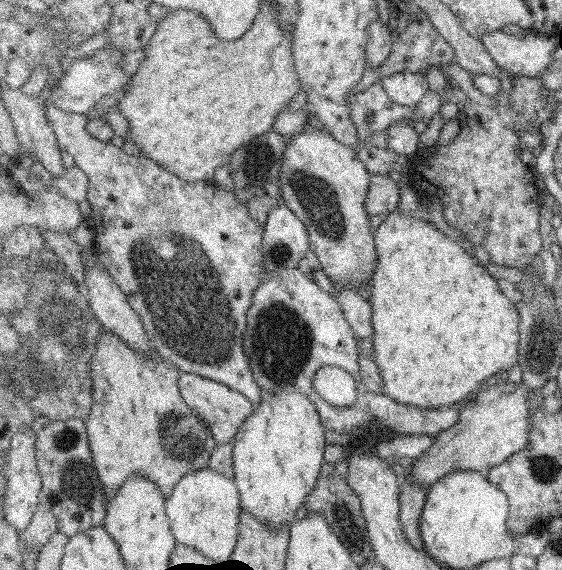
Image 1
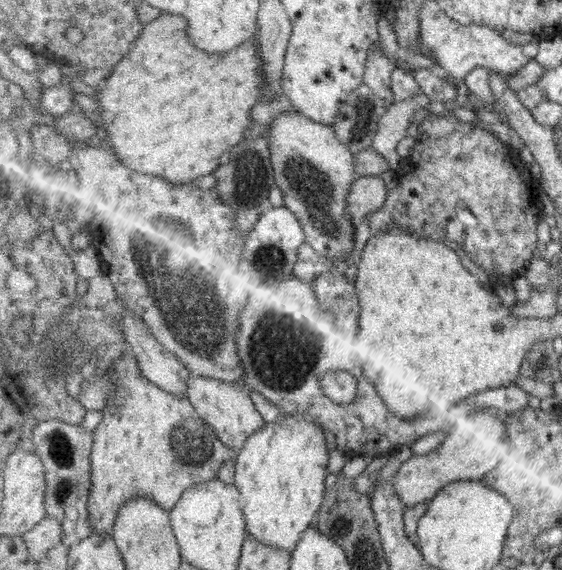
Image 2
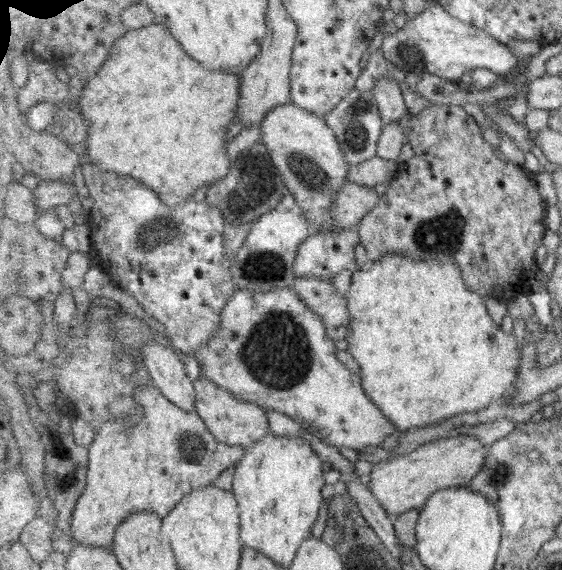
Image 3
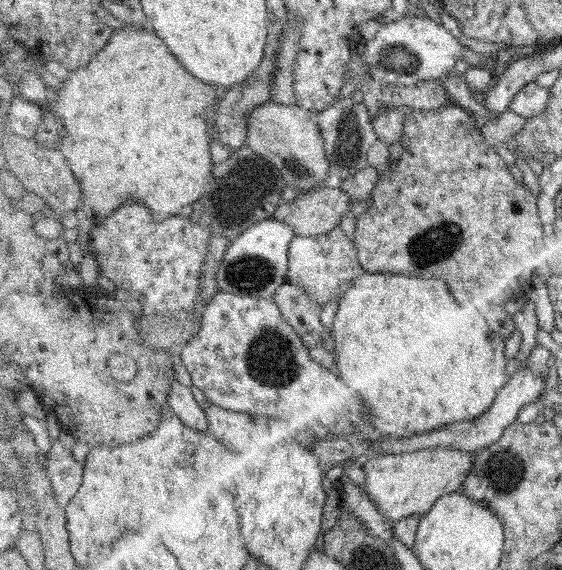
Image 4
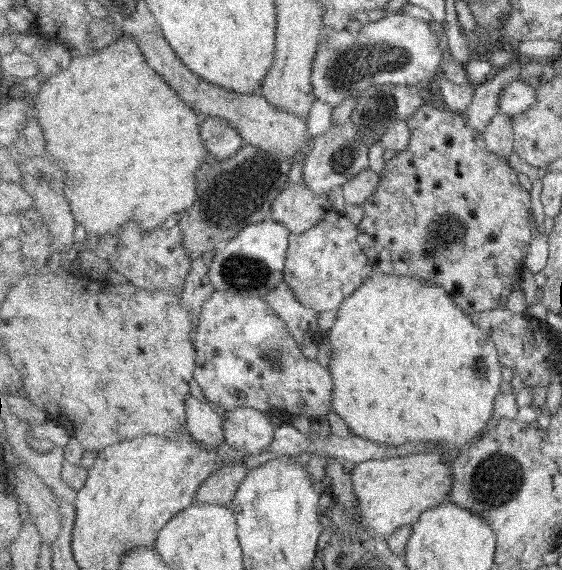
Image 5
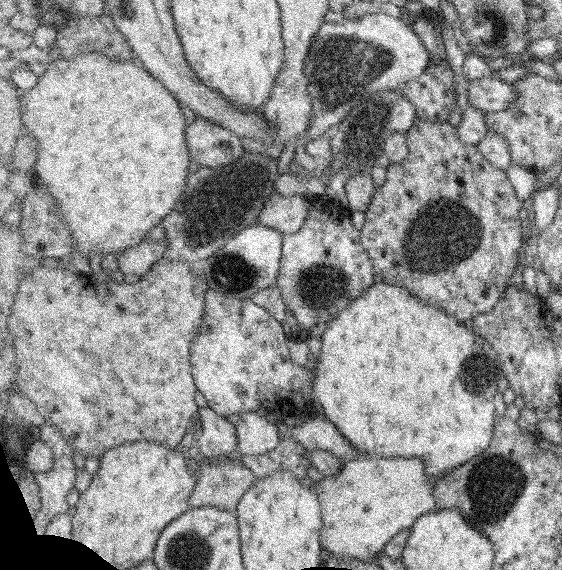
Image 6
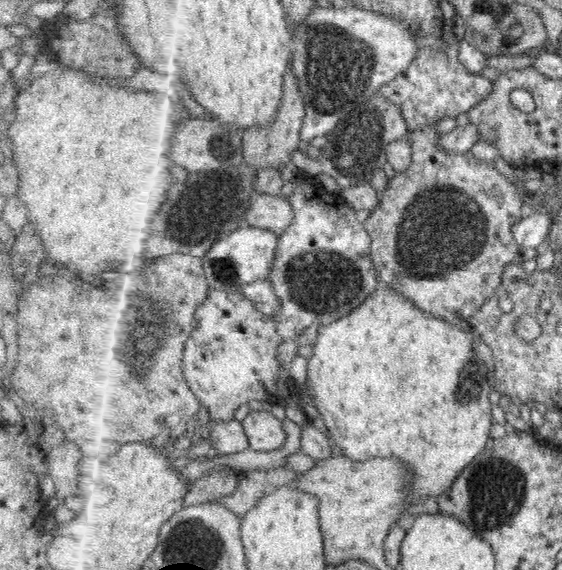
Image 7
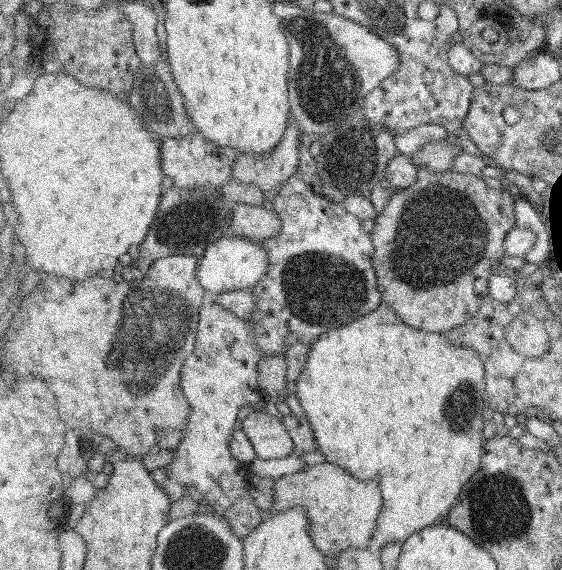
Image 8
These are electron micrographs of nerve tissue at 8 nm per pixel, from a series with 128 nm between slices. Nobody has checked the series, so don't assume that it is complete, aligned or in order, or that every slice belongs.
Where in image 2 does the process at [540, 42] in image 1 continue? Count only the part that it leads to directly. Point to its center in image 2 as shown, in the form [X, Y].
[458, 49]

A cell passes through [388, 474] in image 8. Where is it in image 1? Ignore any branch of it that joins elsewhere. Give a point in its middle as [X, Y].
[443, 329]

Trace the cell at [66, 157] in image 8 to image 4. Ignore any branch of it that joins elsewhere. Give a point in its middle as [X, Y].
[136, 129]

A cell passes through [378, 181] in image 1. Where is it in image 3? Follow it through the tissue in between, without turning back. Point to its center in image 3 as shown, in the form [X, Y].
[356, 202]

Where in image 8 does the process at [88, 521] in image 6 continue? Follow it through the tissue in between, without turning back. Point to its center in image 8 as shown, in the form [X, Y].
[122, 527]

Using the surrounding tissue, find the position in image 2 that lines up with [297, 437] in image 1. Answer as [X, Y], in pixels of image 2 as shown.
[301, 439]

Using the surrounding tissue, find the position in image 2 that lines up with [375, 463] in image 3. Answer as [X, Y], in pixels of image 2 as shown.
[379, 465]

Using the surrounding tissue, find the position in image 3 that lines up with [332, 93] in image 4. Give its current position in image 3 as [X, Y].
[336, 89]

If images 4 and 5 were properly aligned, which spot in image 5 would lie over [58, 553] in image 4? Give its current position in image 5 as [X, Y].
[62, 549]

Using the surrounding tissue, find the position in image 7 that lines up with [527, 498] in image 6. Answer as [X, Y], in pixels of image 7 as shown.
[528, 493]

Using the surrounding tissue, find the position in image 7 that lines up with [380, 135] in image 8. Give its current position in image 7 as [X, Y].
[381, 130]

